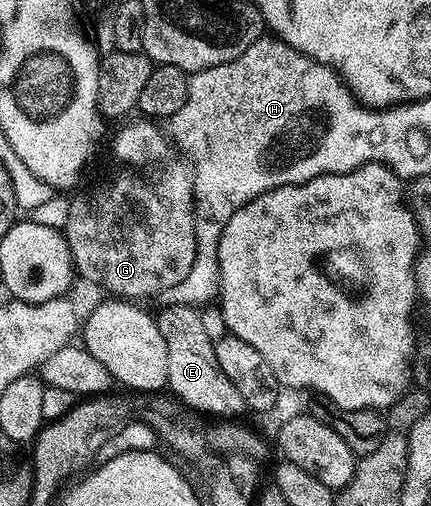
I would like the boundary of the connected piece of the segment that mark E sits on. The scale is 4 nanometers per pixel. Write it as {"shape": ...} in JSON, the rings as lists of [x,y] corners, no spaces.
{"shape":[[[164,305],[160,315],[155,316],[158,329],[166,341],[168,354],[167,390],[196,413],[208,417],[240,417],[246,408],[242,393],[234,389],[234,381],[222,373],[218,357],[214,357],[214,339],[208,336],[208,327],[204,324],[201,312],[194,307]]]}

